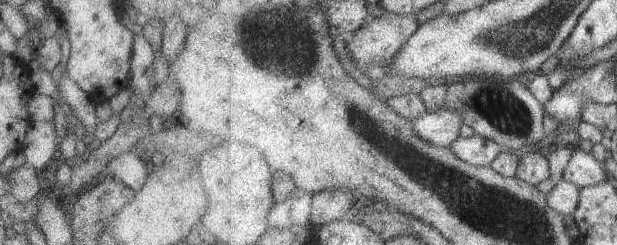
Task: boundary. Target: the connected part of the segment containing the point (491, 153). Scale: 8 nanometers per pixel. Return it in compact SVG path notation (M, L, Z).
M477 133L470 137L458 137L451 147L458 158L477 167L490 167L505 149L498 142Z

